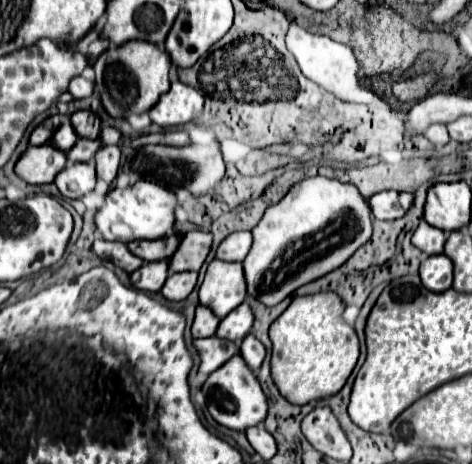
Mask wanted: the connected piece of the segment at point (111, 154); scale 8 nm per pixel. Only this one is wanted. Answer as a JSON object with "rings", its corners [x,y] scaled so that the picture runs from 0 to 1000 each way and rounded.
{"rings":[[[216,276],[216,289],[212,289],[220,315],[208,323],[203,332],[203,375],[208,375],[208,388],[220,388],[229,401],[242,392],[242,384],[250,379],[250,366],[254,366],[254,319],[250,319],[250,284],[220,284]]]}

